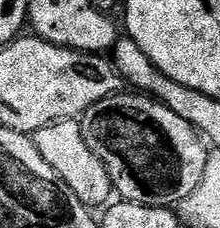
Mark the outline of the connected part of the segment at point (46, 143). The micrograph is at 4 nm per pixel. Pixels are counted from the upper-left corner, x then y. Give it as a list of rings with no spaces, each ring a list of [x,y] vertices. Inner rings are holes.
[[[57,120],[54,124],[49,124],[33,133],[32,136],[36,150],[40,150],[40,158],[60,174],[60,178],[84,202],[91,210],[102,210],[111,203],[115,195],[114,183],[100,158],[88,146],[88,142],[82,133],[82,125],[78,120]]]

